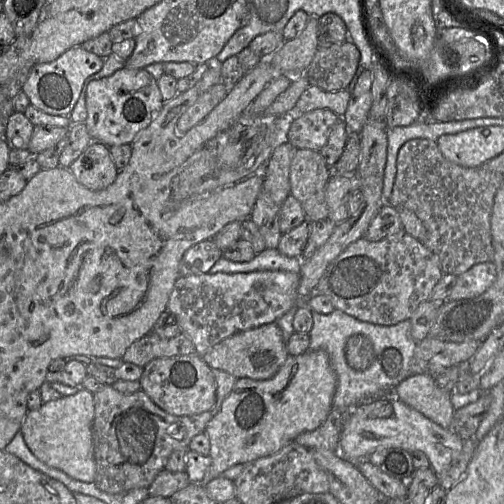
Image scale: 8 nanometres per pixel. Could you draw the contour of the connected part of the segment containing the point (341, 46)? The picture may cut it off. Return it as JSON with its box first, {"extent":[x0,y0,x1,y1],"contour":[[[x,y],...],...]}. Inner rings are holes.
{"extent":[305,40,360,91],"contour":[[[350,40],[319,46],[305,71],[310,85],[325,91],[347,89],[360,61],[360,51]]]}

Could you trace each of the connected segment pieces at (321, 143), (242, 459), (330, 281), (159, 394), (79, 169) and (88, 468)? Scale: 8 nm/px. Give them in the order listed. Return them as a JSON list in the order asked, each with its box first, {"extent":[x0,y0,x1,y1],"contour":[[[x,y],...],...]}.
[{"extent":[286,109,340,151],"contour":[[[315,109],[302,115],[292,115],[286,124],[287,141],[295,149],[320,151],[327,143],[332,127],[340,117],[329,109]]]},{"extent":[205,350,337,481],"contour":[[[323,350],[306,351],[297,356],[289,356],[279,371],[270,379],[253,380],[239,378],[233,389],[222,403],[220,411],[208,422],[205,433],[210,440],[211,466],[208,469],[208,481],[222,475],[236,464],[247,464],[259,458],[278,452],[303,432],[320,427],[333,409],[333,397],[337,377],[333,371],[329,356]]]},{"extent":[315,230,443,325],"contour":[[[401,230],[379,241],[361,238],[349,245],[329,264],[315,292],[327,296],[335,309],[356,319],[393,325],[410,319],[443,275],[438,256]]]},{"extent":[141,354,216,416],"contour":[[[198,354],[156,358],[143,367],[141,390],[162,410],[175,416],[206,412],[216,403],[216,380],[212,369]]]},{"extent":[68,141,119,191],"contour":[[[92,141],[68,169],[80,184],[93,191],[111,185],[119,172],[109,147],[97,141]]]},{"extent":[20,388,96,483],"contour":[[[80,388],[74,395],[43,403],[39,409],[28,410],[20,429],[25,443],[40,461],[86,483],[95,482],[96,478],[93,396],[94,393]]]}]

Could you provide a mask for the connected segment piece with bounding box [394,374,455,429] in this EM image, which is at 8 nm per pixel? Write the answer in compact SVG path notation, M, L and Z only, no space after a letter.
M418 374L403 380L394 390L394 396L445 429L452 429L455 409L451 392L438 387L430 374Z

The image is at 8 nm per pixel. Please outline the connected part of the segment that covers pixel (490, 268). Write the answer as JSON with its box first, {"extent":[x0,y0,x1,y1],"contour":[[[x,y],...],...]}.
{"extent":[448,262,496,301],"contour":[[[493,262],[475,264],[457,276],[448,301],[475,298],[483,294],[496,280],[496,266]]]}

